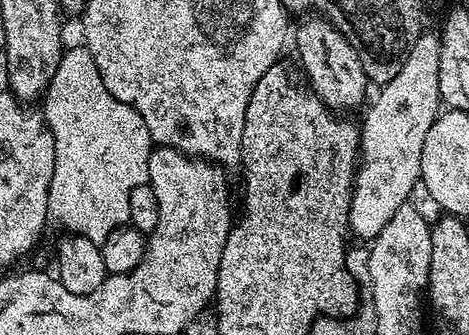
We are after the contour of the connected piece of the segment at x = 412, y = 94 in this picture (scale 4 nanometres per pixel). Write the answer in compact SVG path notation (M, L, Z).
M421 33L420 39L406 56L398 76L383 83L376 99L367 103L368 111L360 127L360 156L356 180L352 183L352 199L348 224L353 235L371 240L386 228L386 220L398 212L411 196L414 182L421 179L422 146L426 132L434 124L442 103L438 92L439 33Z

